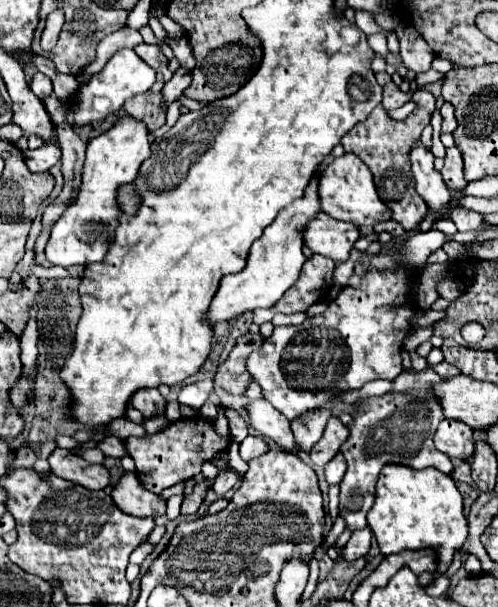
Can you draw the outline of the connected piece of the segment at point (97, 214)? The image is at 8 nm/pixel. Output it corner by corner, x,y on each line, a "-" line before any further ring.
128,114
120,116
114,128
88,142
78,194
54,224
50,242
46,246
46,258
54,266
68,268
72,264
90,264
104,260
114,242
114,232
122,216
122,210
118,208
118,188
122,184
134,184
138,170
148,154
148,130
142,122
130,118

